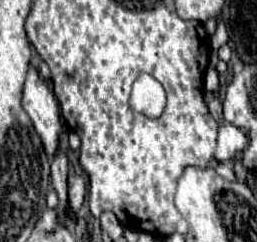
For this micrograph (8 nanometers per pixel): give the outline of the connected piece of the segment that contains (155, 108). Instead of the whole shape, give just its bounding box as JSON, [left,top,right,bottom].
[130,73,166,119]

